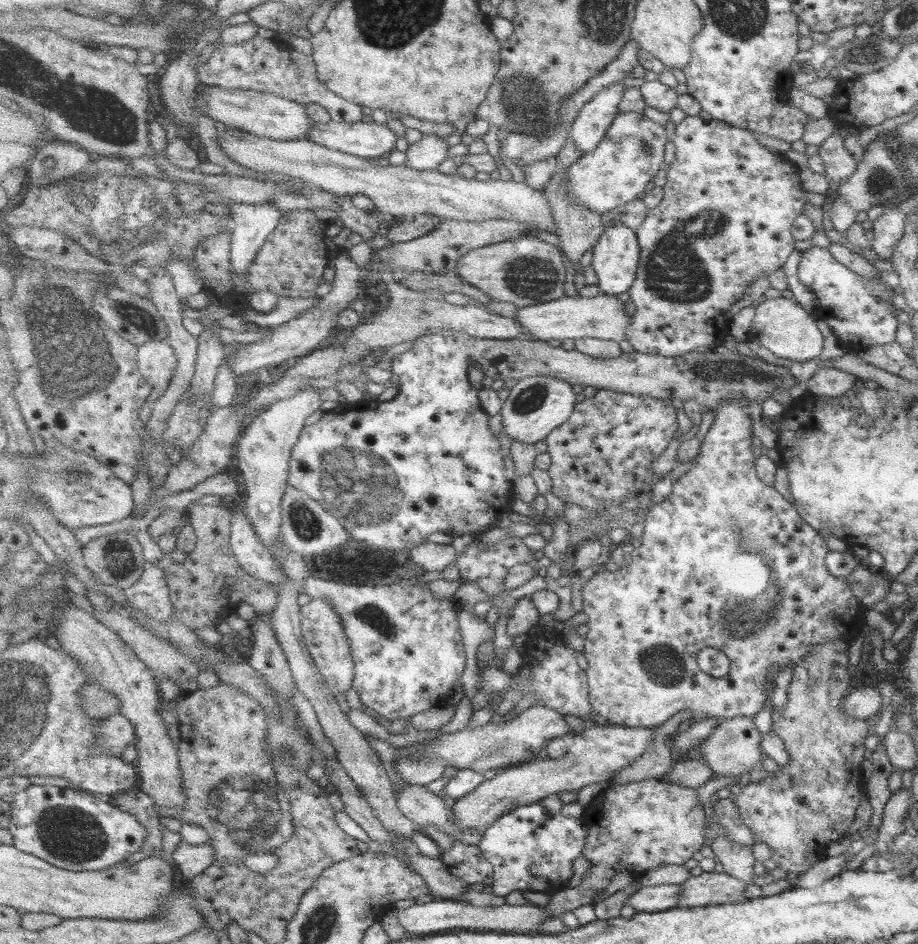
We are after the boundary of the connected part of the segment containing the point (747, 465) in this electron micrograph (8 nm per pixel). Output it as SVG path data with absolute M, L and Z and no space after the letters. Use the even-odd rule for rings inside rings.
M731 399L723 401L712 410L714 418L702 438L703 448L696 458L696 465L680 477L673 486L672 493L664 501L647 513L642 542L631 552L632 561L616 571L599 569L582 588L582 612L588 618L586 624L589 628L585 635L585 653L589 663L591 706L611 725L633 728L658 727L684 710L692 710L698 719L711 717L721 720L743 716L752 719L763 708L768 692L771 694L774 679L781 668L788 664L795 665L815 644L836 640L838 636L845 636L845 641L849 641L864 623L864 609L857 604L851 590L847 588L844 577L833 576L825 568L824 558L829 551L825 539L799 518L791 503L773 487L765 486L757 480L749 448L753 434L749 432L749 420L743 412L744 408L737 399ZM706 646L719 649L729 659L727 674L713 678L701 670L697 656ZM769 678L773 678L772 688L767 688Z

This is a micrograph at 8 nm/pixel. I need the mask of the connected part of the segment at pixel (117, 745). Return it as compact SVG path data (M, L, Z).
M120 712L102 719L97 731L99 747L111 751L113 755L123 754L136 738L133 723Z

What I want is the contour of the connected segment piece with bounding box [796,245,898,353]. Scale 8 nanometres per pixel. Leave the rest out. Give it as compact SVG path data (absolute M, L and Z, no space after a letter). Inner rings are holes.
M811 245L801 252L797 262L797 278L815 295L823 312L823 320L844 349L857 353L868 346L894 341L897 319L892 313L892 289L875 281L857 276L836 262L824 247Z

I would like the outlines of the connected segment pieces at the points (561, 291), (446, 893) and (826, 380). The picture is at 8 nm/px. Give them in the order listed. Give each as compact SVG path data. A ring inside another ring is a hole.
M531 235L521 236L471 250L461 258L454 272L493 301L511 302L517 308L540 305L566 296L567 270L561 255L557 246L545 240Z
M404 838L406 853L415 866L416 871L422 875L430 886L430 892L434 898L459 901L470 887L462 878L449 872L447 865L440 856L436 859L421 854L419 846L410 838Z
M822 364L816 373L802 385L806 392L817 399L840 397L853 386L855 379L839 369L831 369L830 364Z

